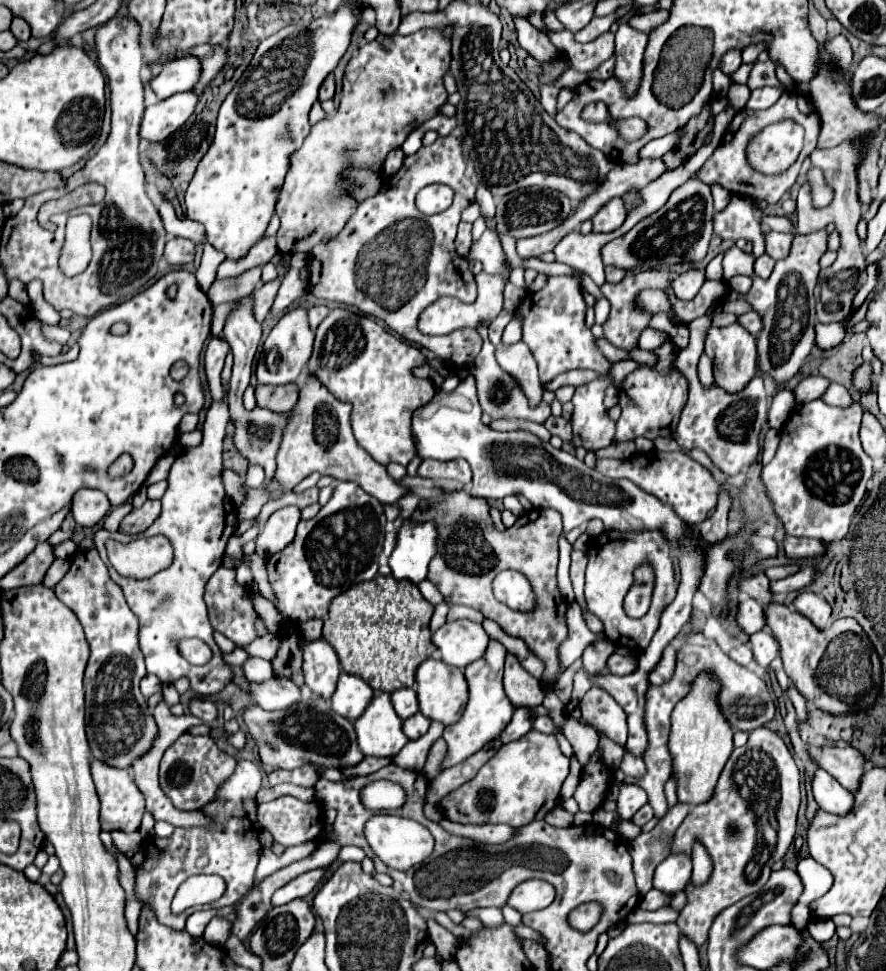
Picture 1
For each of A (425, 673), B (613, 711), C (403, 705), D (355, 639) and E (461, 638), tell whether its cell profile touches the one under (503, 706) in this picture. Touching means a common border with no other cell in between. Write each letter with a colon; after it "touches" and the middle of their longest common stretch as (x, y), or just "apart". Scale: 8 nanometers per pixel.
A: touches (465, 703)
B: apart
C: apart
D: apart
E: touches (478, 658)

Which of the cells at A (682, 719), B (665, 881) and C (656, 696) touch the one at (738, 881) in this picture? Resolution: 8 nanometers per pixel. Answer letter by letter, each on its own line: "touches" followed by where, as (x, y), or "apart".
A: touches (716, 782)
B: touches (680, 853)
C: touches (755, 728)

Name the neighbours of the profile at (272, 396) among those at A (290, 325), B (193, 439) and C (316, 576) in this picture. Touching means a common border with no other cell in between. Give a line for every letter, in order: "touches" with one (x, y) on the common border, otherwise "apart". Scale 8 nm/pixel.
A: touches (275, 385)
B: apart
C: apart

